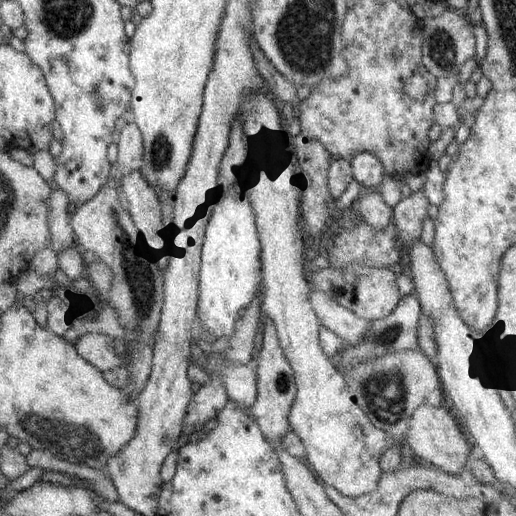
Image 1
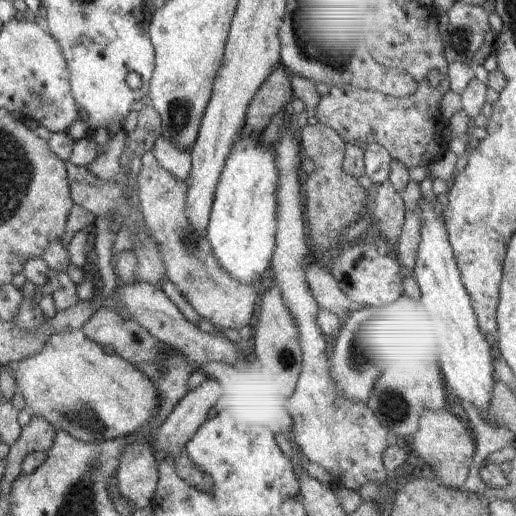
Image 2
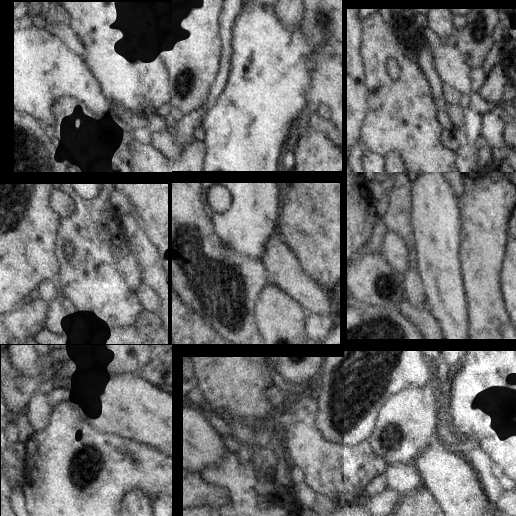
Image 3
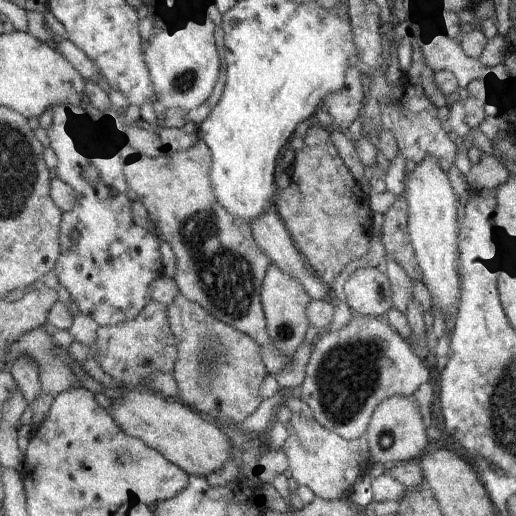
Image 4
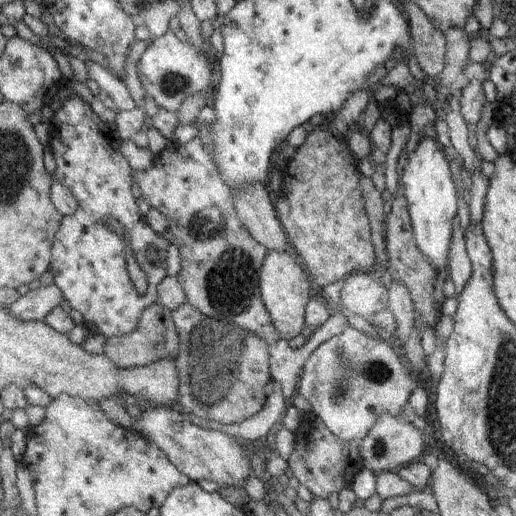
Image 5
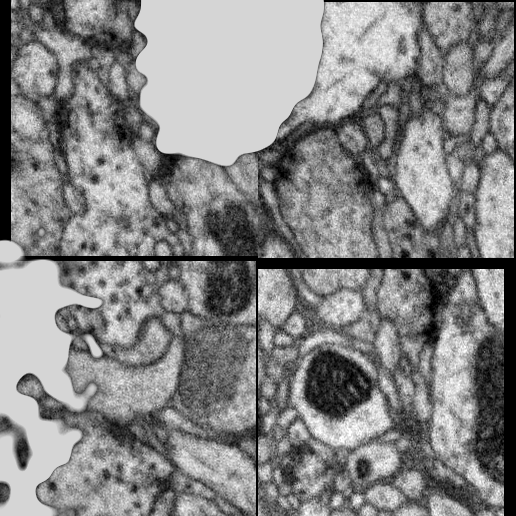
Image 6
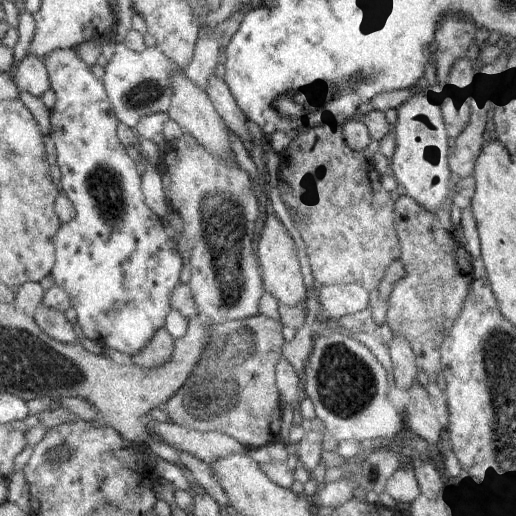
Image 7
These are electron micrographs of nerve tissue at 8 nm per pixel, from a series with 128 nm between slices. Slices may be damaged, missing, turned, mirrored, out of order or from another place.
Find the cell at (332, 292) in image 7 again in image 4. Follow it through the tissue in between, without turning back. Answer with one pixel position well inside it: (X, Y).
(368, 291)

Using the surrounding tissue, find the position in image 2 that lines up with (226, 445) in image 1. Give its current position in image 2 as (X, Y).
(226, 427)

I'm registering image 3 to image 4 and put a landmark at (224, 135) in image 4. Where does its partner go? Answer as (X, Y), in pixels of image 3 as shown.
(221, 134)

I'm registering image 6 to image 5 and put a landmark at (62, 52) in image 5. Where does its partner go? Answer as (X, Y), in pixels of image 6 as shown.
(72, 49)

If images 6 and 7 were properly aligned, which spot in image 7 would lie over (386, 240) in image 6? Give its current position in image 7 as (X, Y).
(388, 238)

